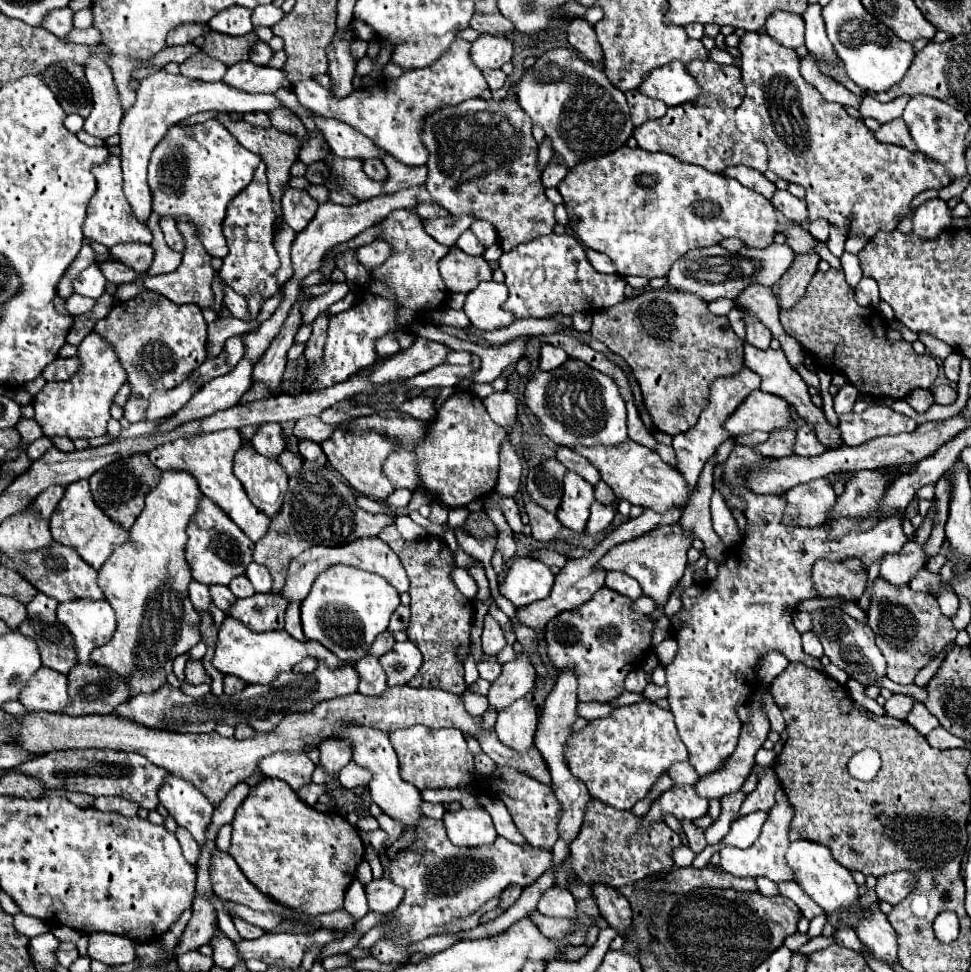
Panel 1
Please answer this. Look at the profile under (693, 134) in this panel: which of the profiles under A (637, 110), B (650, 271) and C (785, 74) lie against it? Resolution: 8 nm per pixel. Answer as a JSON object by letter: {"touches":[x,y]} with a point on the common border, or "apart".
{"A":{"touches":[653,119]},"B":{"touches":[680,160]},"C":{"touches":[760,141]}}

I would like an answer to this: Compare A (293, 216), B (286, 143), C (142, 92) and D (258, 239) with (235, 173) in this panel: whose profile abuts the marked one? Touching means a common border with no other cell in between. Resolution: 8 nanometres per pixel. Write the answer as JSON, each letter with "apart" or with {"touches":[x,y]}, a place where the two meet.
{"A":"apart","B":{"touches":[245,147]},"C":{"touches":[148,164]},"D":{"touches":[227,207]}}

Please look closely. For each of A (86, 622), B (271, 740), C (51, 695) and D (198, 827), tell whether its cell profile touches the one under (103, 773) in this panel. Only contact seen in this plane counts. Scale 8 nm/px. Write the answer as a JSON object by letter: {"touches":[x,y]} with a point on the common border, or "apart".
{"A":"apart","B":{"touches":[110,749]},"C":"apart","D":{"touches":[160,786]}}

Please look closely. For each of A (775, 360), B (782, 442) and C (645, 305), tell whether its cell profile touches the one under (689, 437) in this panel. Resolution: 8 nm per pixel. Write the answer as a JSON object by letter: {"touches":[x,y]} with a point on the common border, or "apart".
{"A":{"touches":[754,372]},"B":"apart","C":{"touches":[707,400]}}

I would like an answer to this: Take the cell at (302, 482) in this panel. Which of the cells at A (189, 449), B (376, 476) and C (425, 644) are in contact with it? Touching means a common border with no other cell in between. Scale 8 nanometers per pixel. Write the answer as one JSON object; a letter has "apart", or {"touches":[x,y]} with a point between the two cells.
{"A":{"touches":[265,531]},"B":{"touches":[342,477]},"C":{"touches":[383,528]}}

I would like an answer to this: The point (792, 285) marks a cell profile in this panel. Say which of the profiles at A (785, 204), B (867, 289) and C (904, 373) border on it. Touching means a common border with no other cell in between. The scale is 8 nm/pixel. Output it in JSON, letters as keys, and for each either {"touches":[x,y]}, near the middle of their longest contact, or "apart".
{"A":"apart","B":"apart","C":{"touches":[803,293]}}

